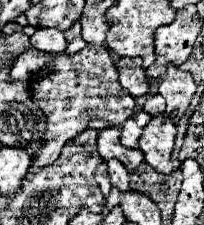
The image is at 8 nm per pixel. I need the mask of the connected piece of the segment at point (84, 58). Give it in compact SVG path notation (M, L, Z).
M38 29L30 37L30 43L40 51L48 51L56 55L54 63L40 69L40 73L36 73L36 77L30 79L32 99L46 113L48 119L44 147L34 157L30 167L30 171L36 171L40 167L54 163L62 147L78 133L82 133L92 119L104 119L112 125L122 125L126 119L130 119L134 115L134 97L118 83L118 71L108 53L108 47L86 45L82 51L74 55L64 55L66 39L64 33L58 29Z

